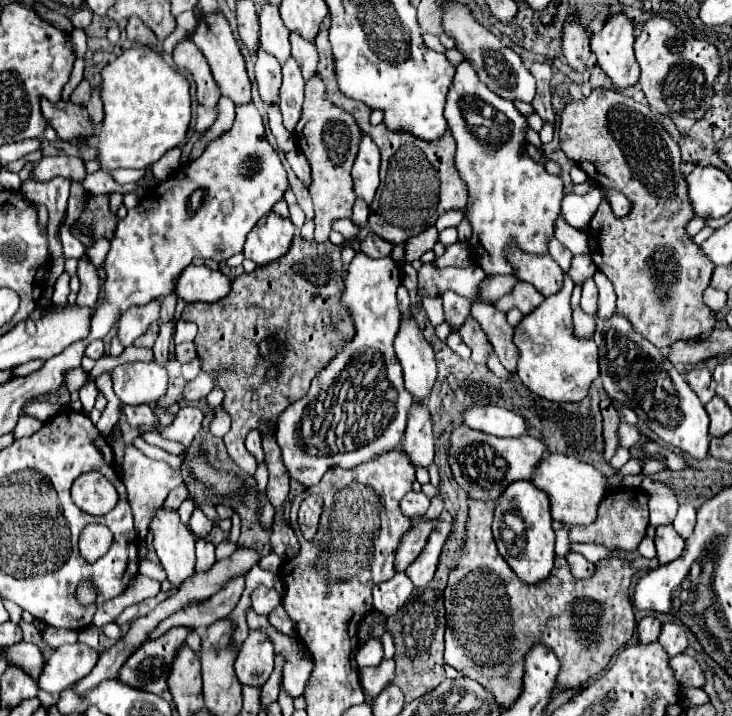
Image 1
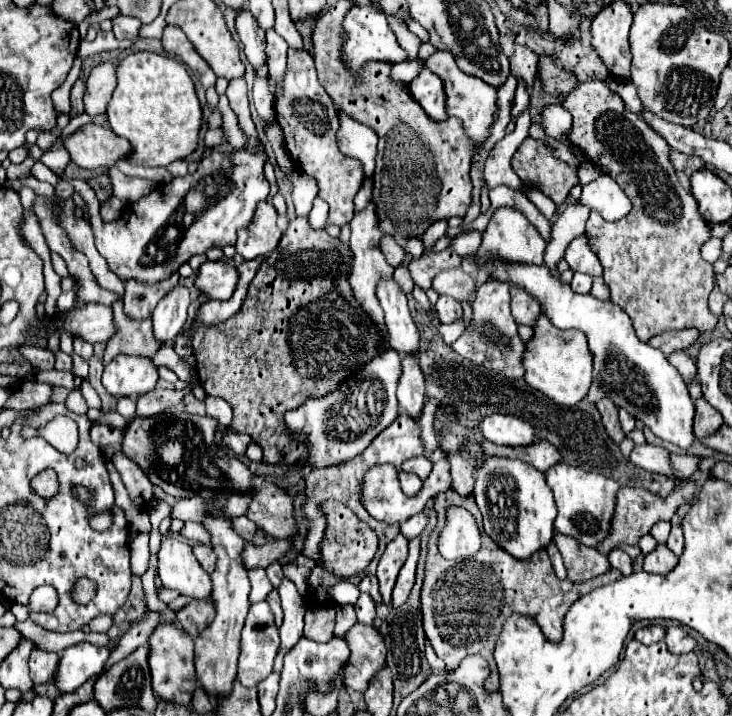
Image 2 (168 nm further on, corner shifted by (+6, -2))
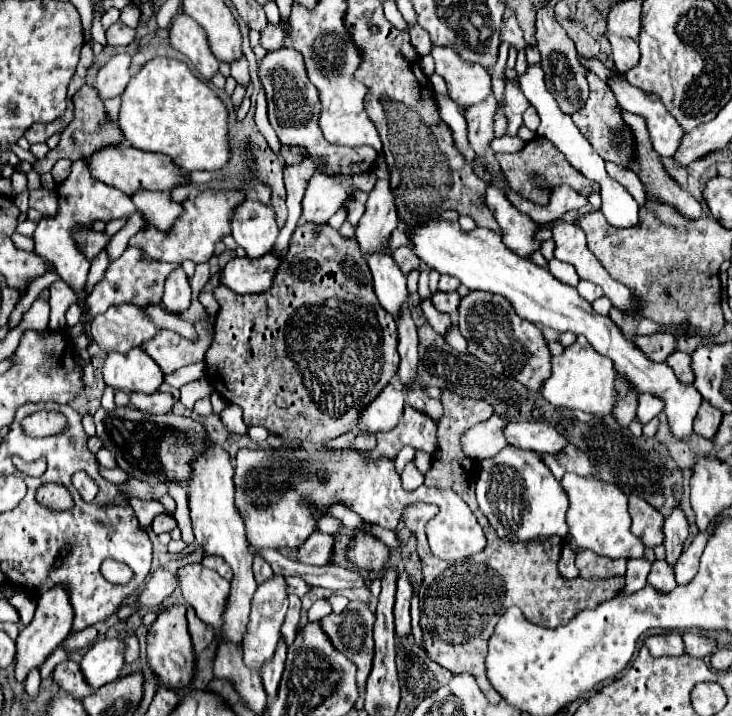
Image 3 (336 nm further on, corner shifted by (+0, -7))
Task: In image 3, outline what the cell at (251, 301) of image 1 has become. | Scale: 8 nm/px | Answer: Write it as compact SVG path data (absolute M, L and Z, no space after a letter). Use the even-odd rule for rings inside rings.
M302 224L294 230L294 236L290 240L290 248L292 254L286 254L282 258L280 270L274 278L274 284L268 292L264 294L252 294L252 296L240 296L236 292L232 292L226 286L218 286L214 290L214 298L220 304L220 310L216 314L216 326L214 326L214 344L208 348L206 352L206 378L212 384L212 388L226 400L232 404L238 404L244 412L244 422L246 426L264 426L270 432L282 434L284 438L298 438L302 446L312 446L316 442L326 442L332 438L342 436L348 430L354 430L358 426L360 420L360 412L384 390L386 384L392 382L392 378L398 372L398 364L400 364L400 356L398 356L398 334L396 334L396 324L394 324L394 316L388 314L374 290L372 290L372 274L368 274L368 264L362 258L362 252L358 248L356 240L344 238L338 234L338 230L330 228L328 224Z

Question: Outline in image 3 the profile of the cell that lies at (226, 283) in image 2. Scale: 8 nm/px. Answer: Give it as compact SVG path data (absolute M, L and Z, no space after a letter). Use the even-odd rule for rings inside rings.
M268 252L256 260L232 258L222 270L222 284L236 294L260 294L272 286L282 256Z

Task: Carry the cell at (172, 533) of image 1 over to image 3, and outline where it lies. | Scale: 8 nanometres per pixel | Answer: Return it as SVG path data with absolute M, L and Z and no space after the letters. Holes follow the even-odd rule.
M192 564L180 570L180 588L184 600L196 610L200 620L214 630L222 630L222 614L228 604L230 582L202 564Z

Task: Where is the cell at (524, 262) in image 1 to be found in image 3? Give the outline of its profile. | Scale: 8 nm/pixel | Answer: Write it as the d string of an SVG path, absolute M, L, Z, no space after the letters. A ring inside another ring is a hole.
M486 186L484 204L490 208L494 218L498 220L502 228L502 242L516 254L528 256L534 250L540 248L540 244L534 240L534 232L538 230L538 224L534 224L528 216L520 214L504 194L496 186Z

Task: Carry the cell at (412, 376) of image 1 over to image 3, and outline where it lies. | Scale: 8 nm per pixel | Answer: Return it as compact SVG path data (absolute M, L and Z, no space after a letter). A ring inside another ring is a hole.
M374 252L366 258L372 278L374 278L374 292L390 314L398 314L400 308L408 300L408 290L406 290L406 276L400 272L396 262L392 260L390 254Z

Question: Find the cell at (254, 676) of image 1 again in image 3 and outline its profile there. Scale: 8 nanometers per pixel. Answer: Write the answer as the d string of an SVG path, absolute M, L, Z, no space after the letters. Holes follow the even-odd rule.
M272 574L266 582L262 582L252 598L252 610L250 620L242 638L242 650L244 650L244 662L252 666L254 670L260 670L262 664L272 658L276 642L280 638L280 626L284 622L284 614L288 608L288 594L286 594L286 580L282 574Z

